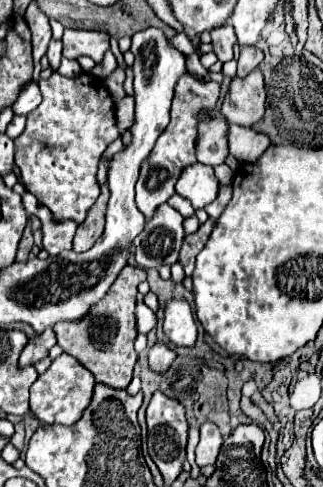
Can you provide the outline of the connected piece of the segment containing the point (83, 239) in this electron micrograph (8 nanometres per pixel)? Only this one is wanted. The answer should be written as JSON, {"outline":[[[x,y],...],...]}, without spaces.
{"outline":[[[107,184],[101,186],[101,196],[97,198],[97,202],[89,208],[87,218],[79,224],[75,240],[73,240],[73,250],[75,252],[85,252],[89,250],[95,240],[103,234],[105,228],[105,212],[107,212],[107,202],[109,202],[109,188]]]}

